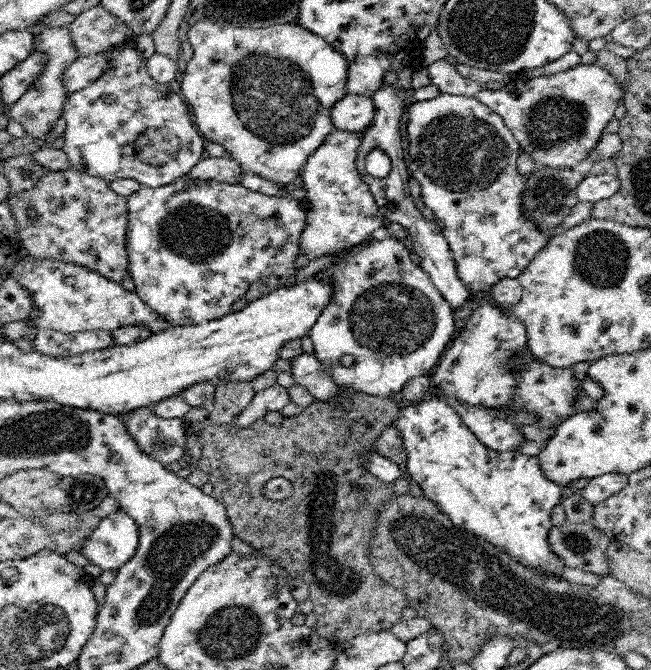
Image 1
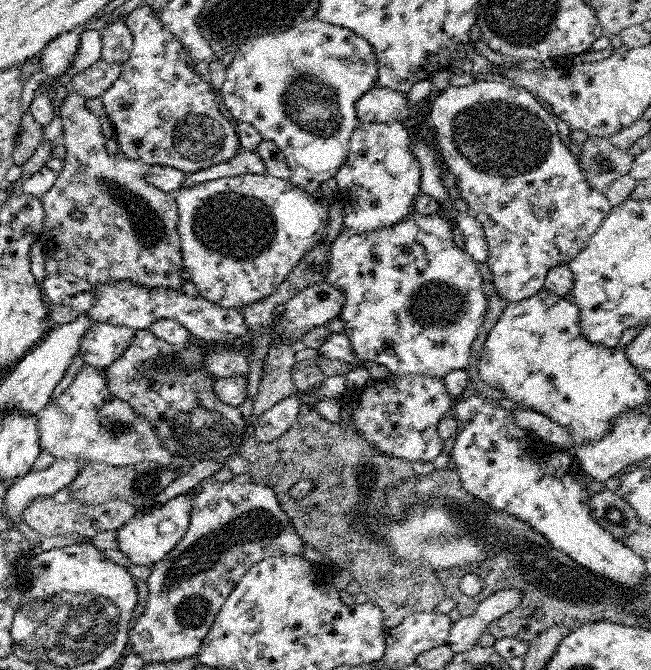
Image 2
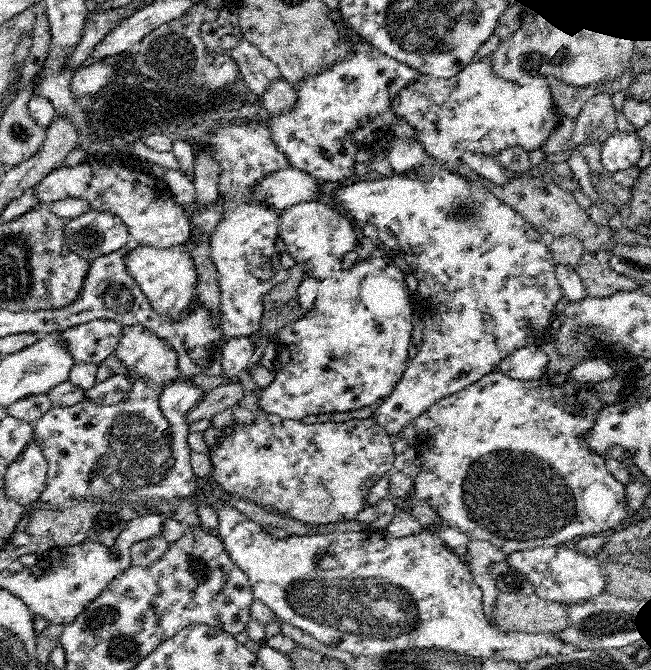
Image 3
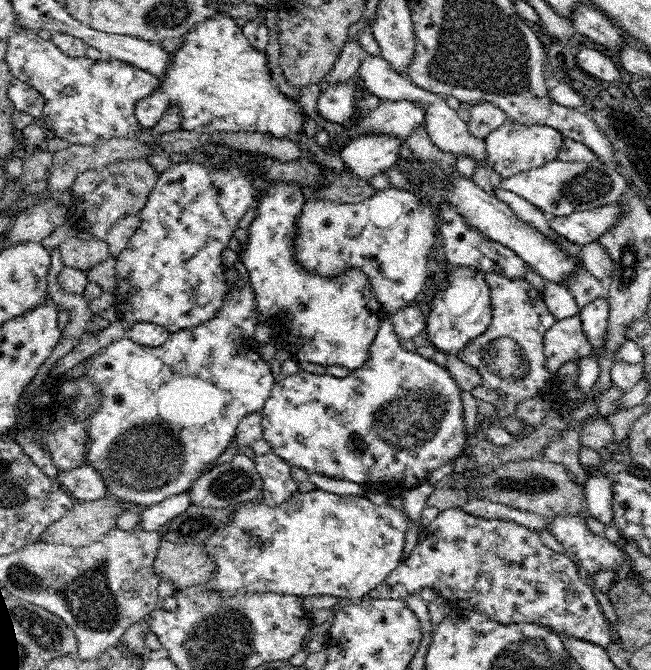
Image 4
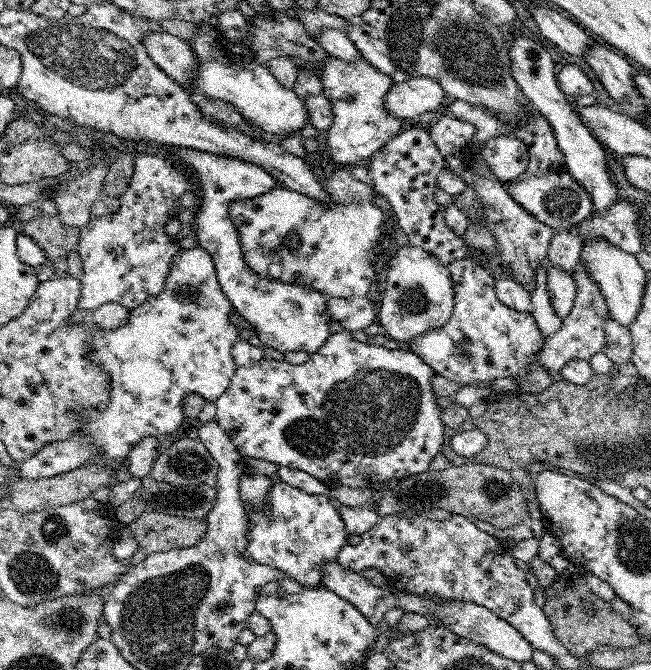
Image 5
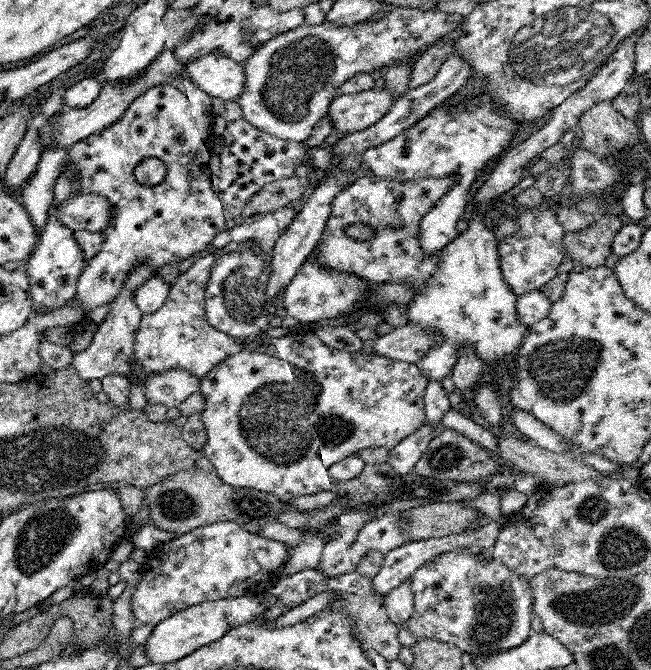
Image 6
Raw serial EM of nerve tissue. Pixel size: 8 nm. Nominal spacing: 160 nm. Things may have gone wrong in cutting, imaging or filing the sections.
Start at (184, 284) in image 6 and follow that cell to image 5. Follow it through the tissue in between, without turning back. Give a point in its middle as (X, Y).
(484, 340)

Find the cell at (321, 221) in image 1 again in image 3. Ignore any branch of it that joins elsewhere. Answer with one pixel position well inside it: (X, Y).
(314, 234)

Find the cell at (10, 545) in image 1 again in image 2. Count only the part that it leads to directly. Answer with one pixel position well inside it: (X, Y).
(42, 517)

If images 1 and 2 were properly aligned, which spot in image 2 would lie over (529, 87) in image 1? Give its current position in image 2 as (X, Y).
(567, 70)

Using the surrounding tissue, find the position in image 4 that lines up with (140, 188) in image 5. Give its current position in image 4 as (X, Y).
(167, 210)

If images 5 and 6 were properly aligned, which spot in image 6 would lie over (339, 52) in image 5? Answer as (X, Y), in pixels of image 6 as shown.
(308, 41)

